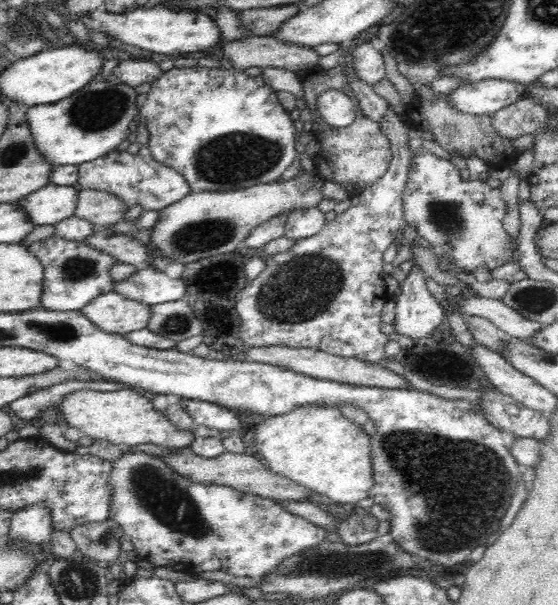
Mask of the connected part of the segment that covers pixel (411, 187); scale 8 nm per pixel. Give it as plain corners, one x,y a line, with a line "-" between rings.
424,151
419,156
414,154
403,192
404,220
408,226
415,228
421,238
432,244
432,252
442,270
468,270
473,273
477,268
482,268
491,271
508,261
518,261
517,236
508,238
501,223
506,209
507,204
499,188
492,188
477,177
468,177
451,161
436,157
433,153

